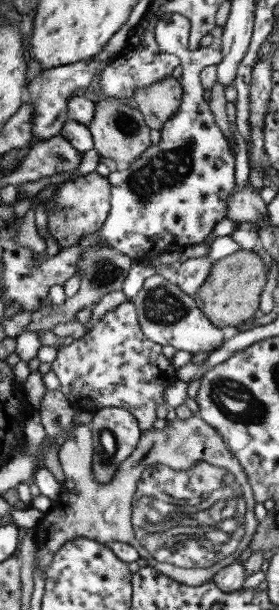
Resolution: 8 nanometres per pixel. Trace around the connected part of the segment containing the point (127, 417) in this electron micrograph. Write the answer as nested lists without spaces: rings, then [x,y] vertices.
[[[122,407],[102,409],[94,416],[91,426],[95,433],[97,481],[103,485],[105,483],[109,485],[115,481],[115,475],[117,475],[117,471],[120,471],[121,465],[125,463],[127,457],[136,451],[144,433],[141,433],[137,417]]]

